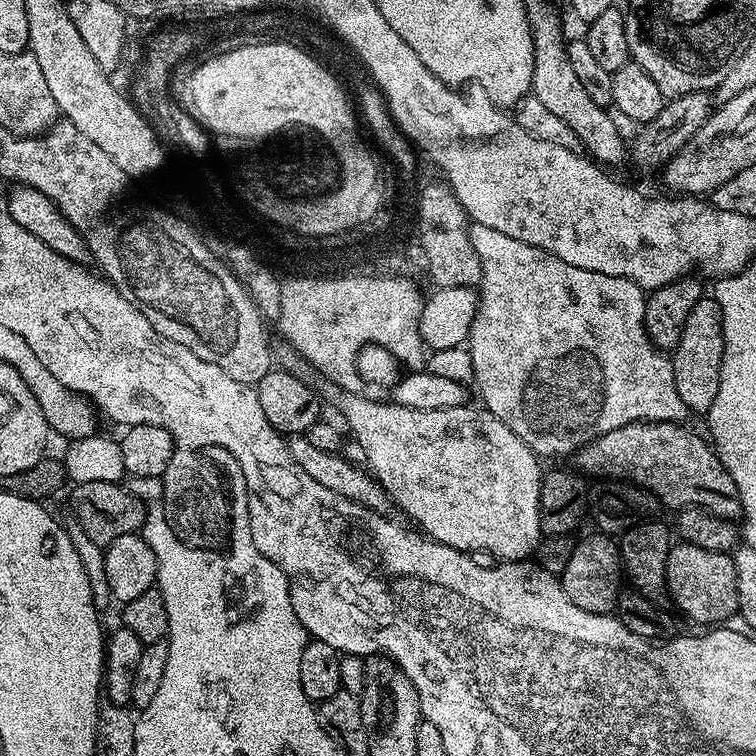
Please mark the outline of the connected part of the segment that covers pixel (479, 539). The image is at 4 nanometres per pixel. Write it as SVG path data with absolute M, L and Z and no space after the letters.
M335 386L327 389L328 400L344 415L344 420L348 423L351 439L358 441L359 445L365 451L367 467L370 469L376 481L384 487L384 491L388 493L391 503L396 504L413 520L415 527L422 530L423 535L429 540L436 540L439 544L445 544L451 548L456 548L460 552L481 554L488 552L492 557L500 562L524 562L529 559L528 556L537 551L542 543L542 533L540 530L540 478L542 475L541 461L535 452L530 450L530 446L526 446L526 442L522 442L522 438L518 438L518 434L514 434L514 430L510 430L510 426L506 426L502 422L498 422L498 418L494 418L494 414L490 414L483 407L468 408L469 406L461 406L458 408L447 408L446 410L410 410L401 404L393 404L387 399L371 400L368 396L360 396L356 392L346 392Z

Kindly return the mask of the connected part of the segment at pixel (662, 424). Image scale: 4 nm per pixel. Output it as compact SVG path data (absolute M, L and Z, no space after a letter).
M639 420L626 426L618 426L618 430L610 430L601 436L595 436L589 444L579 449L574 456L577 464L575 467L589 477L590 475L612 476L608 478L642 488L655 499L657 496L662 503L669 504L670 507L677 508L677 510L703 508L705 512L710 512L713 516L735 521L741 515L741 511L734 478L730 478L730 474L716 457L711 443L703 435L702 437L695 436L690 429L684 427L688 426L671 420Z

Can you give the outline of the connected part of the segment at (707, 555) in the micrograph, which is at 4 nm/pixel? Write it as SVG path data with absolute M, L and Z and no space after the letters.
M679 543L669 547L668 561L664 564L666 596L672 599L671 607L681 617L684 615L696 624L704 624L700 626L723 625L726 618L738 612L738 578L731 555L706 550L697 544Z

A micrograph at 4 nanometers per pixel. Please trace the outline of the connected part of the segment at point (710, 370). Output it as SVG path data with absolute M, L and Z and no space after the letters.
M704 294L690 310L690 314L682 326L682 338L670 356L678 398L682 398L682 402L686 402L689 413L707 414L710 410L714 397L718 395L723 357L722 310L711 295Z

